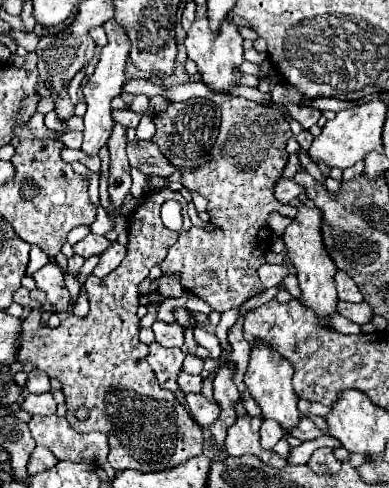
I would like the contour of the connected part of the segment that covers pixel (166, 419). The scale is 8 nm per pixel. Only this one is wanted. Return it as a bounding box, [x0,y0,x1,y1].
[17,189,203,471]

